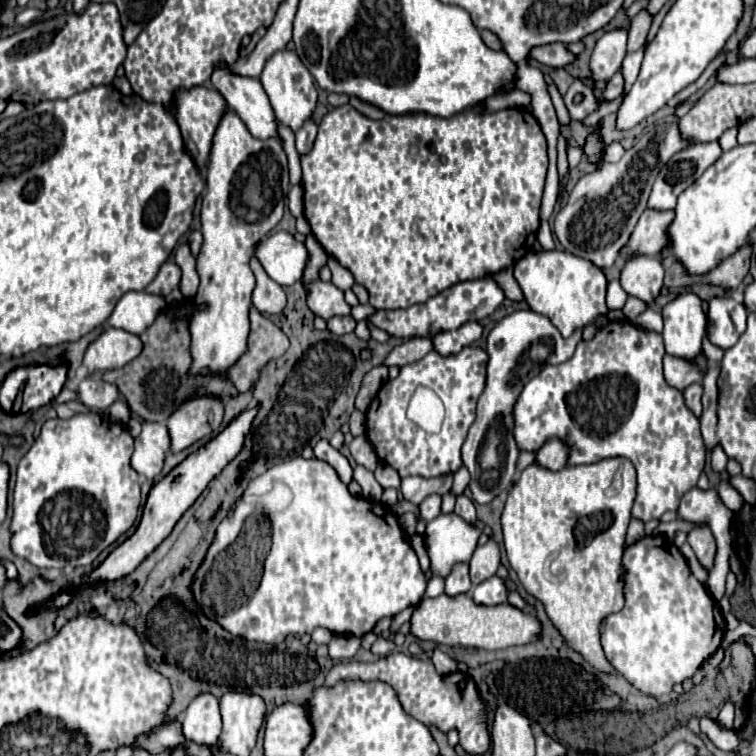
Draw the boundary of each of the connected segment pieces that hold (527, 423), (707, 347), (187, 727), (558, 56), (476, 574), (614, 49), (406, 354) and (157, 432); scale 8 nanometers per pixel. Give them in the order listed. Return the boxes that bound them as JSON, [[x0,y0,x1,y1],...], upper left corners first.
[[513,320,707,522],[703,333,724,363],[183,696,221,748],[531,42,577,68],[469,540,501,584],[589,30,627,104],[385,336,433,366],[131,422,169,478]]

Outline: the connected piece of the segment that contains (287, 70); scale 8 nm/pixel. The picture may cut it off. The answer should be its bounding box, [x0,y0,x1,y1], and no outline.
[261,50,317,132]

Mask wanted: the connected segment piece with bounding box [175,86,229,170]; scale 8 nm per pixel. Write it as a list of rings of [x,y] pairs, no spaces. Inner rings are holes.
[[[191,88],[177,92],[175,116],[183,134],[185,146],[197,146],[197,168],[203,170],[209,162],[211,140],[219,120],[227,112],[225,98],[215,88]]]

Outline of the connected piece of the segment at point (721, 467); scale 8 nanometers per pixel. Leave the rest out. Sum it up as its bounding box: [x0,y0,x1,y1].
[711,445,728,472]

